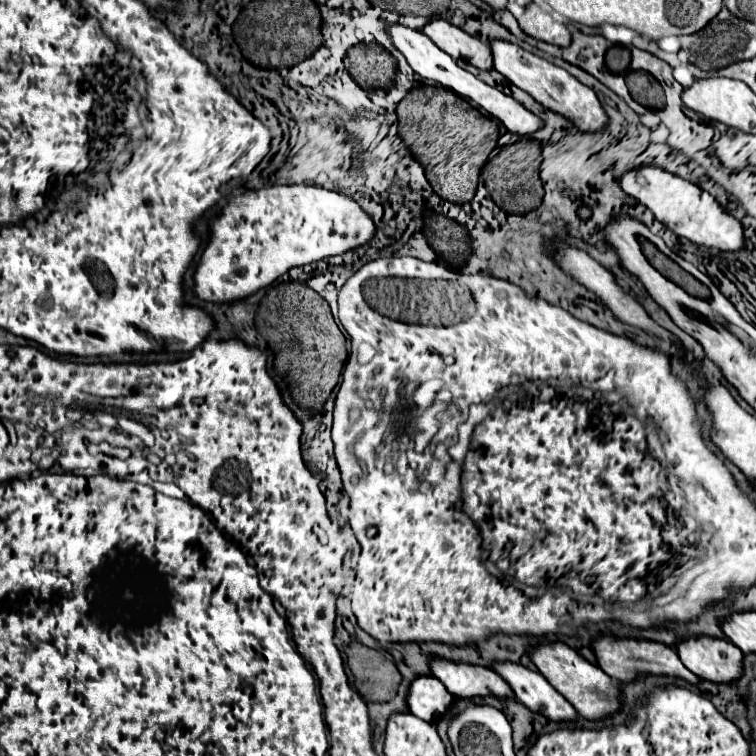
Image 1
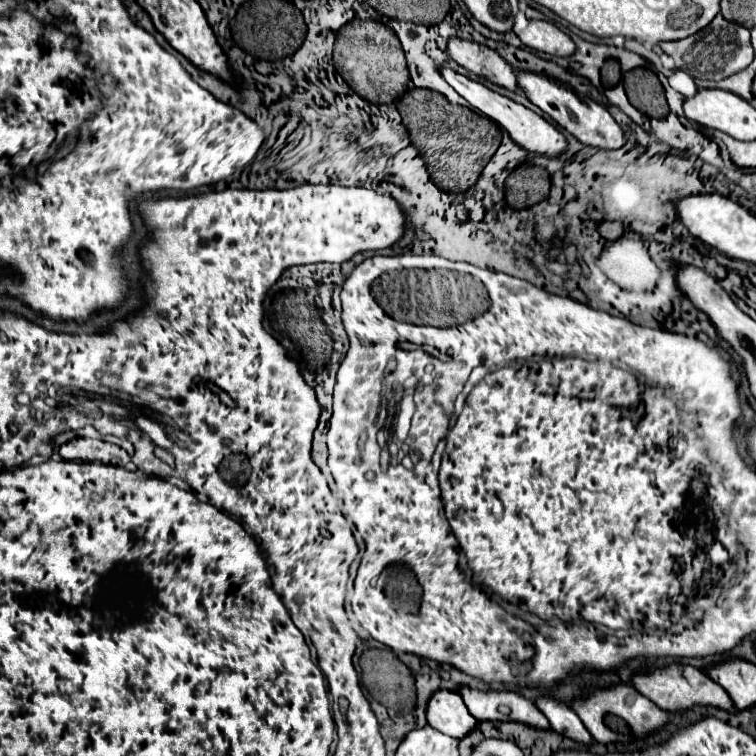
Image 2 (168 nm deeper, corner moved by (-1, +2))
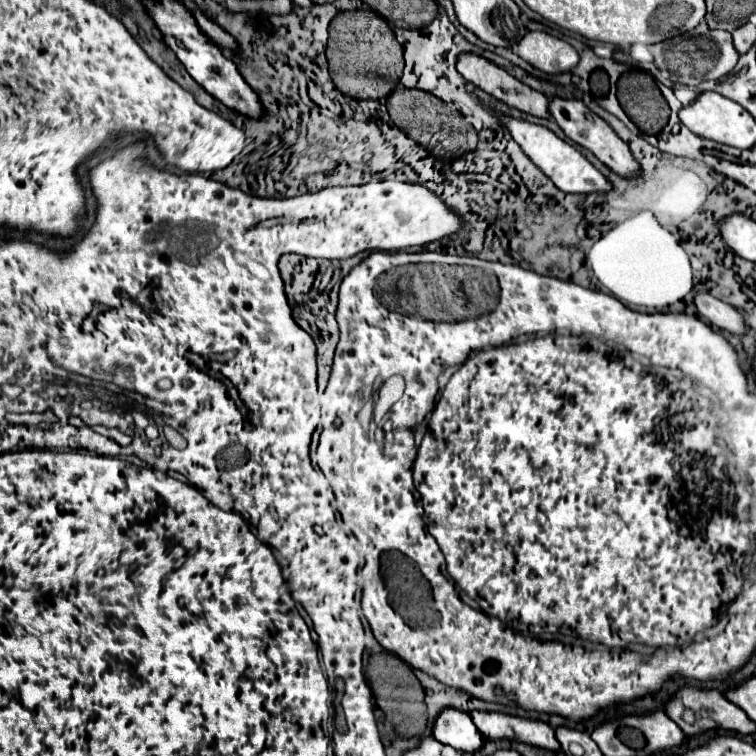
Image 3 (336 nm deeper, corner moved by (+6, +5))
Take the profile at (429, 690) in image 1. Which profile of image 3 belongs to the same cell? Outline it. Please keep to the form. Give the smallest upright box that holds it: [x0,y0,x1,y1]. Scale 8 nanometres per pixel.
[432,706,484,752]

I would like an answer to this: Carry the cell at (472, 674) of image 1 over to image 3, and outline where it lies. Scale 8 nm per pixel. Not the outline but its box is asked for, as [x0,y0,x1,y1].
[470,710,560,750]

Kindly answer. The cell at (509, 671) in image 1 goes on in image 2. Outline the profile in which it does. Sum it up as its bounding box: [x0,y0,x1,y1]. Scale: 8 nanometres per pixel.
[537,697,593,745]

